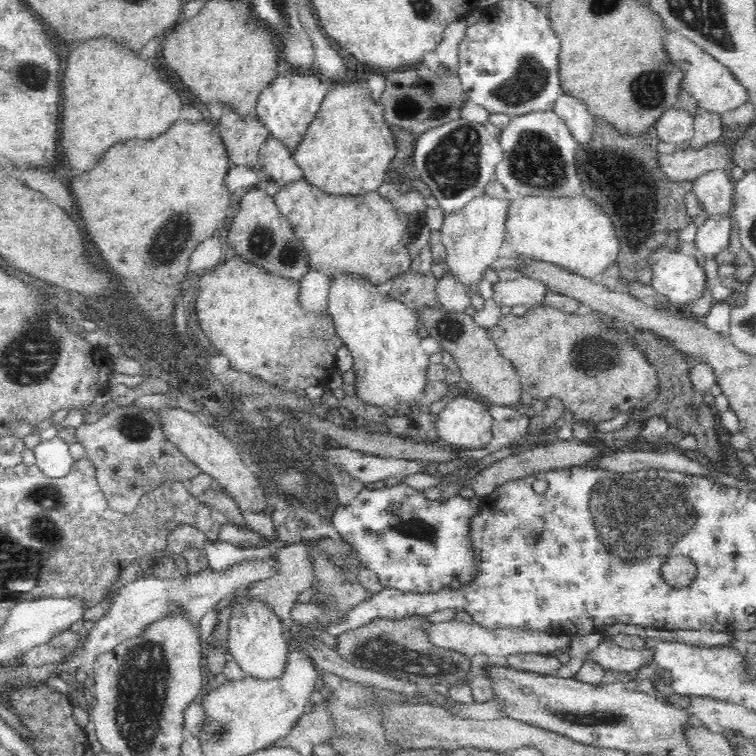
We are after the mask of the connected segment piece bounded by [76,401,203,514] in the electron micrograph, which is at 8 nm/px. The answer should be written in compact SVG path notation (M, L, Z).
M132 401L114 408L93 424L82 422L76 429L76 442L84 445L94 464L97 482L110 508L131 514L144 494L162 484L188 482L203 474L191 459L163 433L159 411L151 406L137 406Z

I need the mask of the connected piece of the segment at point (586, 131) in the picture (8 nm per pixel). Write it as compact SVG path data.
M562 94L554 104L555 113L564 120L578 144L588 143L593 134L593 115L581 98Z

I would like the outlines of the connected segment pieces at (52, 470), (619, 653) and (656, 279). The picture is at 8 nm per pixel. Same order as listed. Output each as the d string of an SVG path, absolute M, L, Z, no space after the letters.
M60 437L41 440L33 448L35 464L50 478L63 478L70 473L74 457L70 455L69 444Z
M602 640L597 648L588 653L586 660L594 661L606 671L632 672L650 665L654 655L653 648L624 648L610 640Z
M656 246L652 254L646 258L647 264L652 266L652 288L656 294L670 300L671 304L694 303L709 291L708 279L703 268L702 260L693 255L680 254L670 246Z

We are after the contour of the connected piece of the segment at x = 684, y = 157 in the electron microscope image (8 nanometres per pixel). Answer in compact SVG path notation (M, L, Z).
M724 131L724 136L706 146L660 154L660 168L676 182L696 180L701 174L726 169L732 163L733 146L739 133Z

